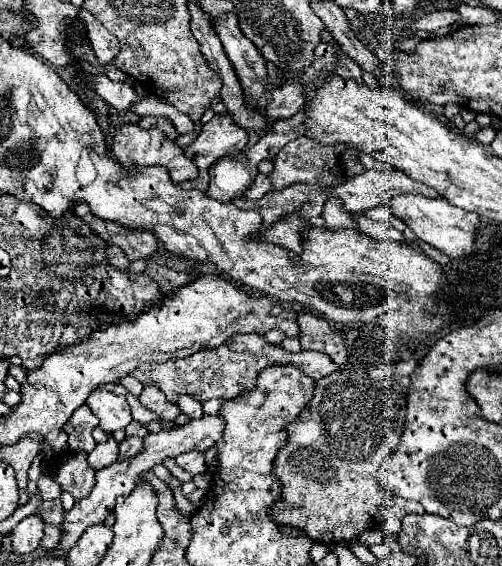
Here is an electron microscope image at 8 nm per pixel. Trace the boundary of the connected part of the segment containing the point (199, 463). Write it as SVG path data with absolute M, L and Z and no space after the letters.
M189 451L189 453L183 453L179 457L175 457L177 465L185 471L189 471L191 475L201 475L207 471L205 467L205 455L201 451Z

